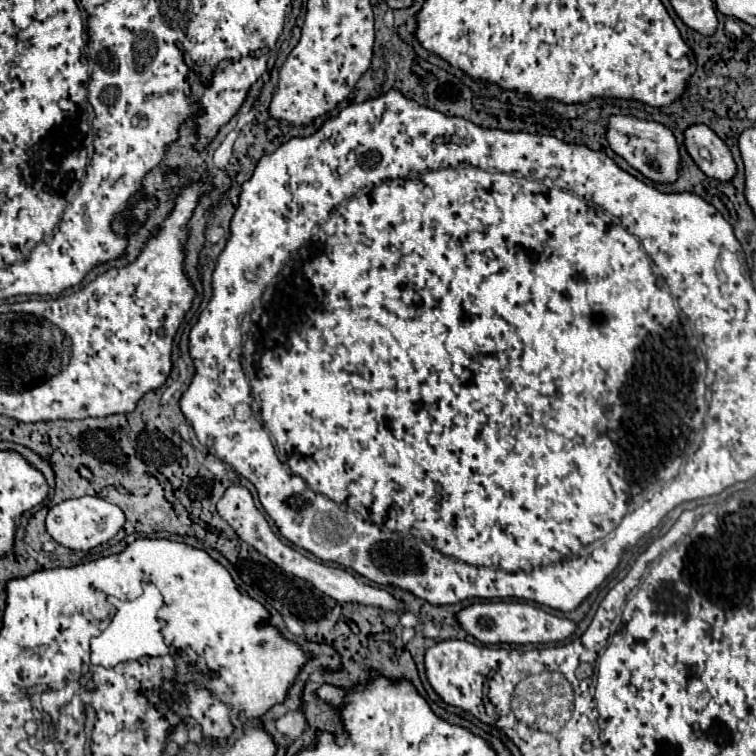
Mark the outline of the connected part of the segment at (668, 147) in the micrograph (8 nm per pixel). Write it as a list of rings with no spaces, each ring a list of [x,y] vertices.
[[[610,115],[608,117],[608,129],[606,139],[614,153],[624,157],[634,169],[638,169],[644,177],[656,181],[656,183],[670,183],[678,177],[678,145],[668,127],[656,121],[638,119],[634,115]]]

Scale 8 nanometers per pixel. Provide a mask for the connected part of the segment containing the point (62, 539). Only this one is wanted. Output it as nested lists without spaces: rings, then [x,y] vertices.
[[[88,495],[80,499],[66,499],[54,505],[46,517],[46,529],[52,535],[52,539],[74,551],[90,551],[92,547],[106,543],[122,529],[122,525],[124,525],[124,513],[120,511],[120,507],[100,497],[88,497]]]

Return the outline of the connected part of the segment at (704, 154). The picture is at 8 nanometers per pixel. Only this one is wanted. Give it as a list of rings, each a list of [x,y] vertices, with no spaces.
[[[694,123],[684,131],[684,145],[694,163],[718,181],[730,181],[736,173],[736,163],[728,145],[704,123]]]

